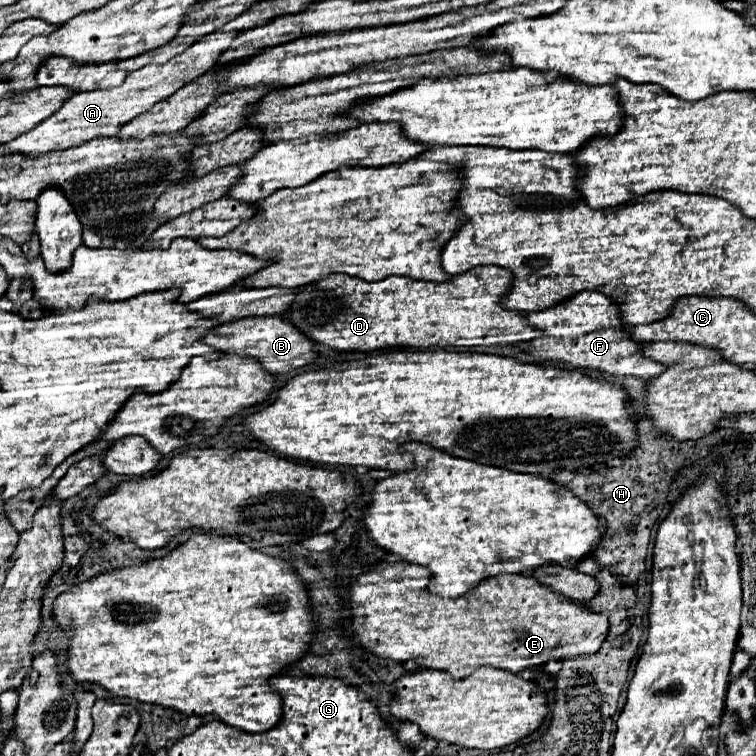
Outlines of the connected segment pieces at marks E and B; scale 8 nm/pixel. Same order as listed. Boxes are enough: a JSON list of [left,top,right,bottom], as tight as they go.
[[350,563,608,679],[204,317,318,374]]

